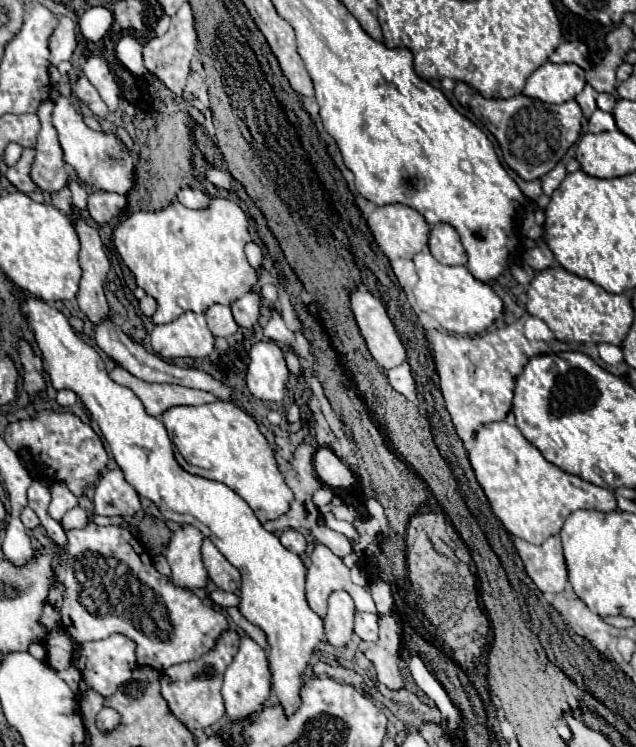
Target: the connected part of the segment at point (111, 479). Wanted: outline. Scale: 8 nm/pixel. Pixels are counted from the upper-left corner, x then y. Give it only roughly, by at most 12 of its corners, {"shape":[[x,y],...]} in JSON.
{"shape":[[120,468],[94,488],[98,516],[130,518],[140,510],[136,490]]}

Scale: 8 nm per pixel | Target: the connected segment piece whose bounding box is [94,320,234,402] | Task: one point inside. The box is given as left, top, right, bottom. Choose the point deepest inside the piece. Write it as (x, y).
(111, 340)

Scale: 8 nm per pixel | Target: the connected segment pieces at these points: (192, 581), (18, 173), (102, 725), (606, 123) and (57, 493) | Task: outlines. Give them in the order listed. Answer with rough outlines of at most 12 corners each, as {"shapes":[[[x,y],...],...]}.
{"shapes":[[[180,526],[166,548],[170,582],[204,588],[202,532]],[[24,150],[6,178],[24,194],[36,190],[28,174],[34,150]],[[100,710],[98,728],[112,730],[120,722],[118,712]],[[596,110],[588,122],[588,130],[598,134],[614,130],[614,116]],[[54,482],[50,516],[78,506],[76,496],[64,482]]]}

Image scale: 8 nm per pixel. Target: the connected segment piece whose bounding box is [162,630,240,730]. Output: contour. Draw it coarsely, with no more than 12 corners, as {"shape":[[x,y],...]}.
{"shape":[[240,634],[162,672],[162,698],[188,728],[224,714],[222,676]]}

